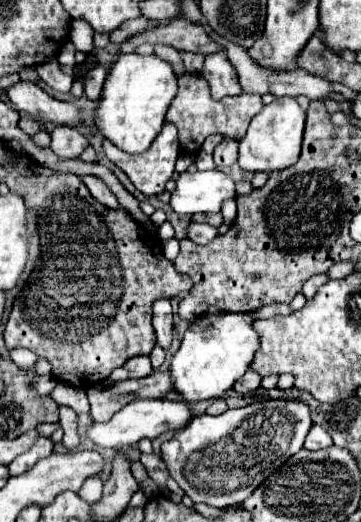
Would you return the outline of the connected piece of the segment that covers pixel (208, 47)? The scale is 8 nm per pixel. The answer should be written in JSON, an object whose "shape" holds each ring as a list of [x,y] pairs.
{"shape":[[[174,18],[168,24],[158,24],[154,30],[146,30],[138,38],[130,40],[130,44],[134,48],[144,42],[166,44],[176,50],[198,52],[204,56],[220,50],[220,46],[216,46],[216,42],[212,42],[212,38],[208,38],[208,34],[204,32],[202,26],[184,22],[184,18]]]}

